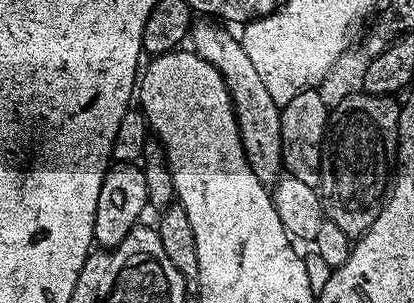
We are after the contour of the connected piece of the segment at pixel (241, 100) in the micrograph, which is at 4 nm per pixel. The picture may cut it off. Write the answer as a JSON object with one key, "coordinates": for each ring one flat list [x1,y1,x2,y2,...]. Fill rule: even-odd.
{"coordinates":[[210,20,199,21,191,31,190,42,193,42,191,44,193,51,209,64,216,66,225,78,225,84,233,100,234,112,237,114,245,156,256,178,270,188,278,182,283,171,282,139,280,138,281,107,273,101,272,96,265,89,260,74,253,68,248,54,244,51,241,39,224,28,227,27]]}

